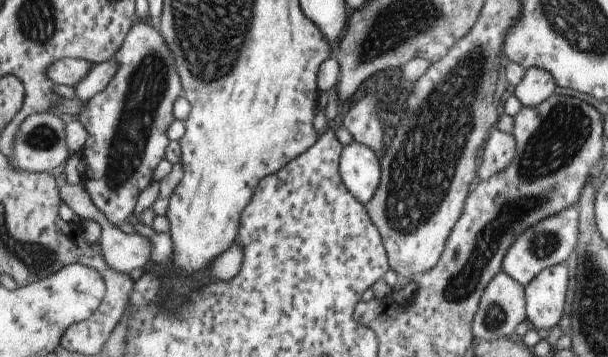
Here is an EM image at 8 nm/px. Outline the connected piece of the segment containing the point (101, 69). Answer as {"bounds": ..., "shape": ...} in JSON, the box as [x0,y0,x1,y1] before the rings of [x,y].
{"bounds":[72,58,117,101],"shape":[[[108,58],[106,61],[91,64],[86,77],[72,87],[75,91],[75,97],[80,101],[88,101],[88,99],[94,97],[96,93],[102,91],[108,85],[116,70],[117,61],[114,58]]]}

